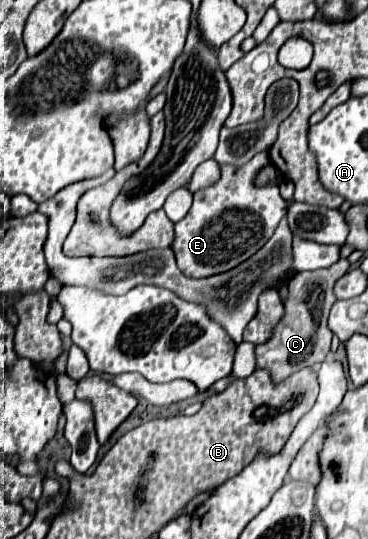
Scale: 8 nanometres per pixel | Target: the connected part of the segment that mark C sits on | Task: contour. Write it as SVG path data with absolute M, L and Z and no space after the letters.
M338 259L334 265L330 265L326 269L302 271L302 273L296 273L288 281L288 297L284 303L284 317L274 325L270 339L266 343L260 343L254 347L256 369L270 371L274 383L284 381L294 371L322 363L326 359L326 355L330 353L332 331L328 329L326 321L328 321L330 307L336 301L332 287L348 271L348 265L350 263L346 259Z

